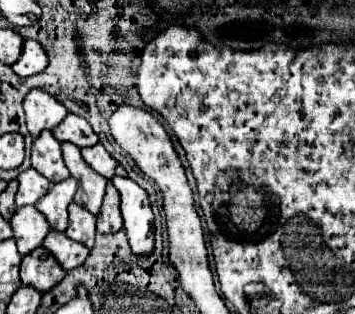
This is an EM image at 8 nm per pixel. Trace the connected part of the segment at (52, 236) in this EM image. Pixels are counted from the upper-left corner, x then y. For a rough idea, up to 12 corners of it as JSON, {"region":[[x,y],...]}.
{"region":[[50,231],[42,245],[64,271],[80,267],[90,253],[64,233]]}

